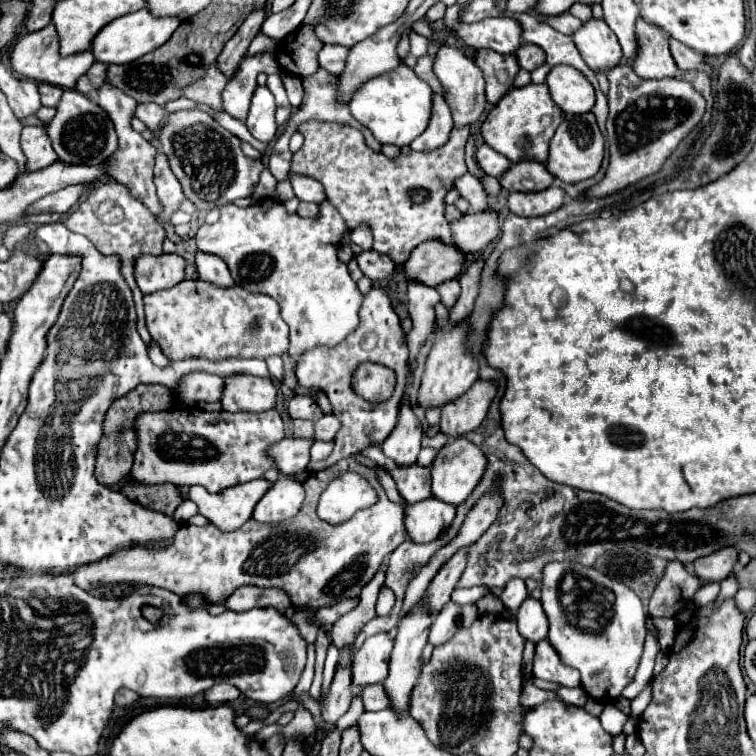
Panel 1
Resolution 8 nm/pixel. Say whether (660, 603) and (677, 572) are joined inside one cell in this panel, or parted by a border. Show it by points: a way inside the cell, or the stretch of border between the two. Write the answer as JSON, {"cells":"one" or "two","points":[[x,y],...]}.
{"cells":"one","points":[[666,581]]}

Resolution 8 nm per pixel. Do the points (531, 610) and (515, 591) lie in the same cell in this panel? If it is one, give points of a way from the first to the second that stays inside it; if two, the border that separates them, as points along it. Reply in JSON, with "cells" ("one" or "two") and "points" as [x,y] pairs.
{"cells":"two","points":[[513,616],[521,607],[521,604],[524,603],[525,598],[530,597]]}

